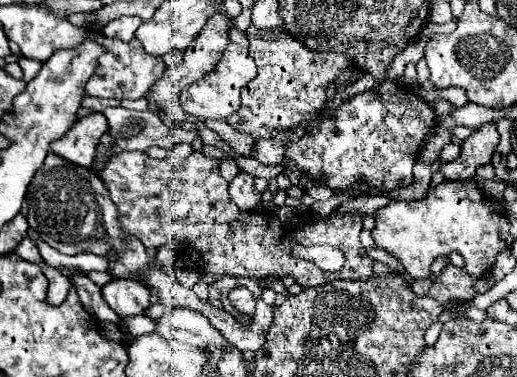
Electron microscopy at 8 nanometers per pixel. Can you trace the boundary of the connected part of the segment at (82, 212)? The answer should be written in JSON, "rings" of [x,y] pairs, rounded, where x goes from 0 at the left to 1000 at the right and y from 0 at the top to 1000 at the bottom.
{"rings":[[[95,403],[87,435],[56,488],[48,536],[56,546],[56,573],[52,573],[56,599],[68,605],[79,621],[79,631],[106,663],[122,674],[180,668],[203,684],[226,679],[226,690],[207,690],[215,732],[257,737],[288,764],[300,764],[311,785],[311,806],[323,817],[358,812],[389,828],[435,891],[435,902],[455,912],[466,934],[497,934],[509,918],[513,881],[528,854],[528,817],[516,812],[505,788],[497,790],[493,849],[485,870],[470,870],[447,833],[408,812],[404,801],[385,796],[373,769],[354,764],[338,732],[331,732],[327,721],[315,716],[315,706],[304,700],[300,668],[288,668],[261,626],[250,626],[250,615],[234,615],[234,594],[226,594],[226,573],[230,573],[226,546],[219,541],[219,531],[211,531],[211,504],[203,504],[203,483],[191,467],[184,467],[172,446],[157,446]]]}

